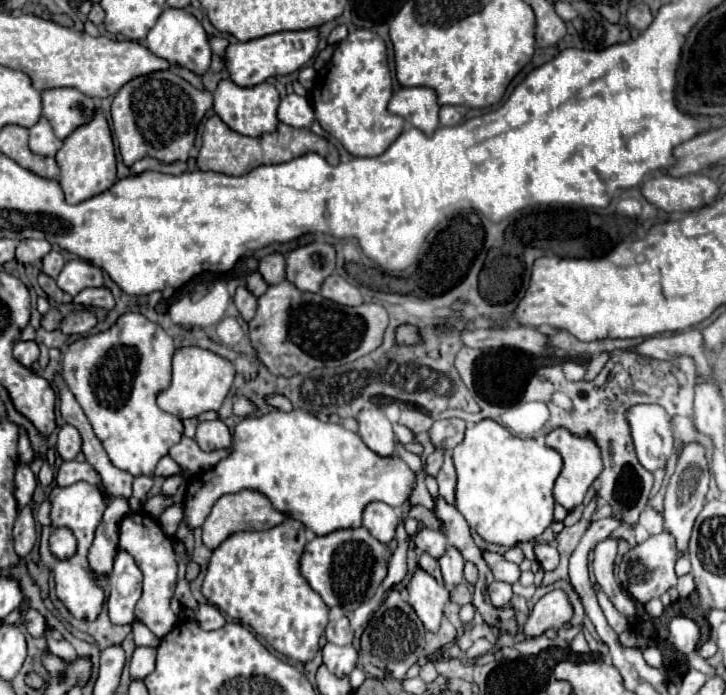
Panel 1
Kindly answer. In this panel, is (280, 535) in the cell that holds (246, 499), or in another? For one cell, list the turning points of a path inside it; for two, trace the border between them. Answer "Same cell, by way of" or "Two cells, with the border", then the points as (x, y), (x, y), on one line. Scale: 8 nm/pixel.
Two cells, with the border (212, 548), (218, 548), (219, 544), (222, 544), (223, 540), (226, 540), (227, 536), (230, 536), (233, 532), (270, 530), (290, 517)

